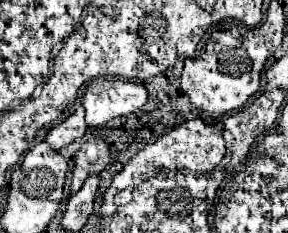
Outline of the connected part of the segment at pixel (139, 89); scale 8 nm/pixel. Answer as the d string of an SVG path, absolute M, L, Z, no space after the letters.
M95 78L83 96L89 126L103 126L105 122L131 114L147 102L143 84L117 78Z

